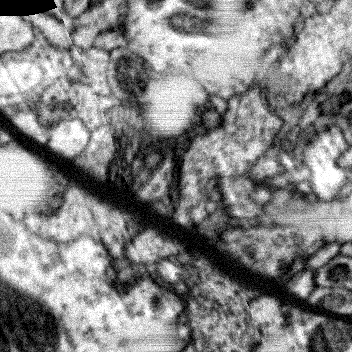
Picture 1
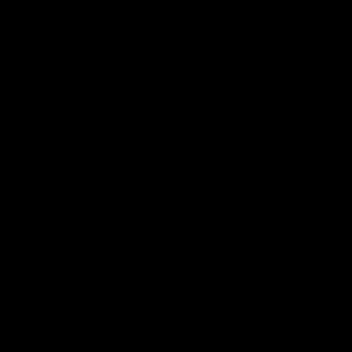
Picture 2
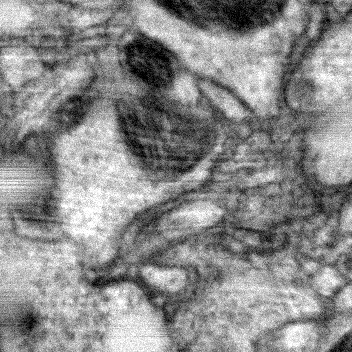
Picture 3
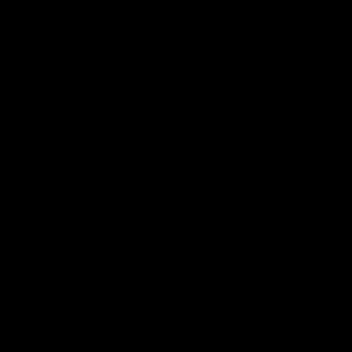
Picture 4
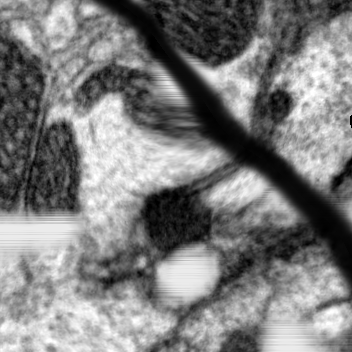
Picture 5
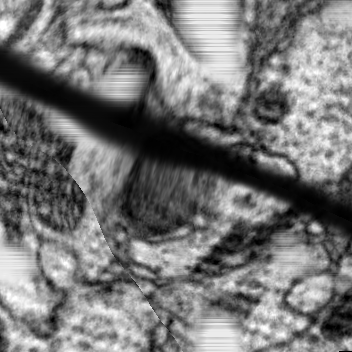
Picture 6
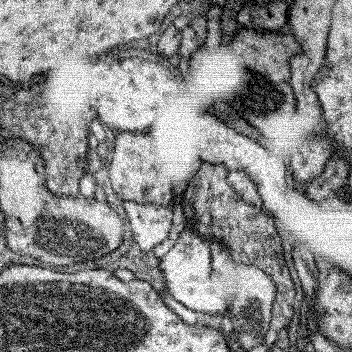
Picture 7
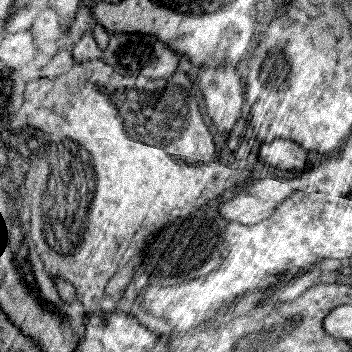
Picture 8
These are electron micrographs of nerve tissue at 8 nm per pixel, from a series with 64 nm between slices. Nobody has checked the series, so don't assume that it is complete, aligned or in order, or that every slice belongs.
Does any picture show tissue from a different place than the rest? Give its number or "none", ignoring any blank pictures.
7

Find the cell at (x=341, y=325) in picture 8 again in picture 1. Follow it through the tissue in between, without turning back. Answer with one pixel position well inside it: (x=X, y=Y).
(x=267, y=316)

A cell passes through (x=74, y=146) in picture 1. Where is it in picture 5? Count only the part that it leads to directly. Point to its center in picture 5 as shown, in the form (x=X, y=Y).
(x=106, y=48)

